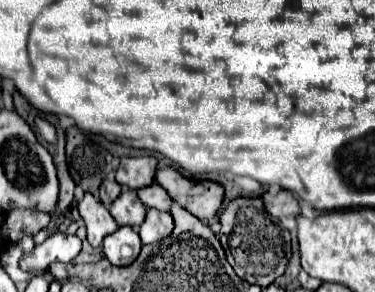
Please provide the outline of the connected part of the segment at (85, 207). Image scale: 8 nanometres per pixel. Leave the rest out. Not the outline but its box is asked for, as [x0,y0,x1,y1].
[77,192,119,248]

